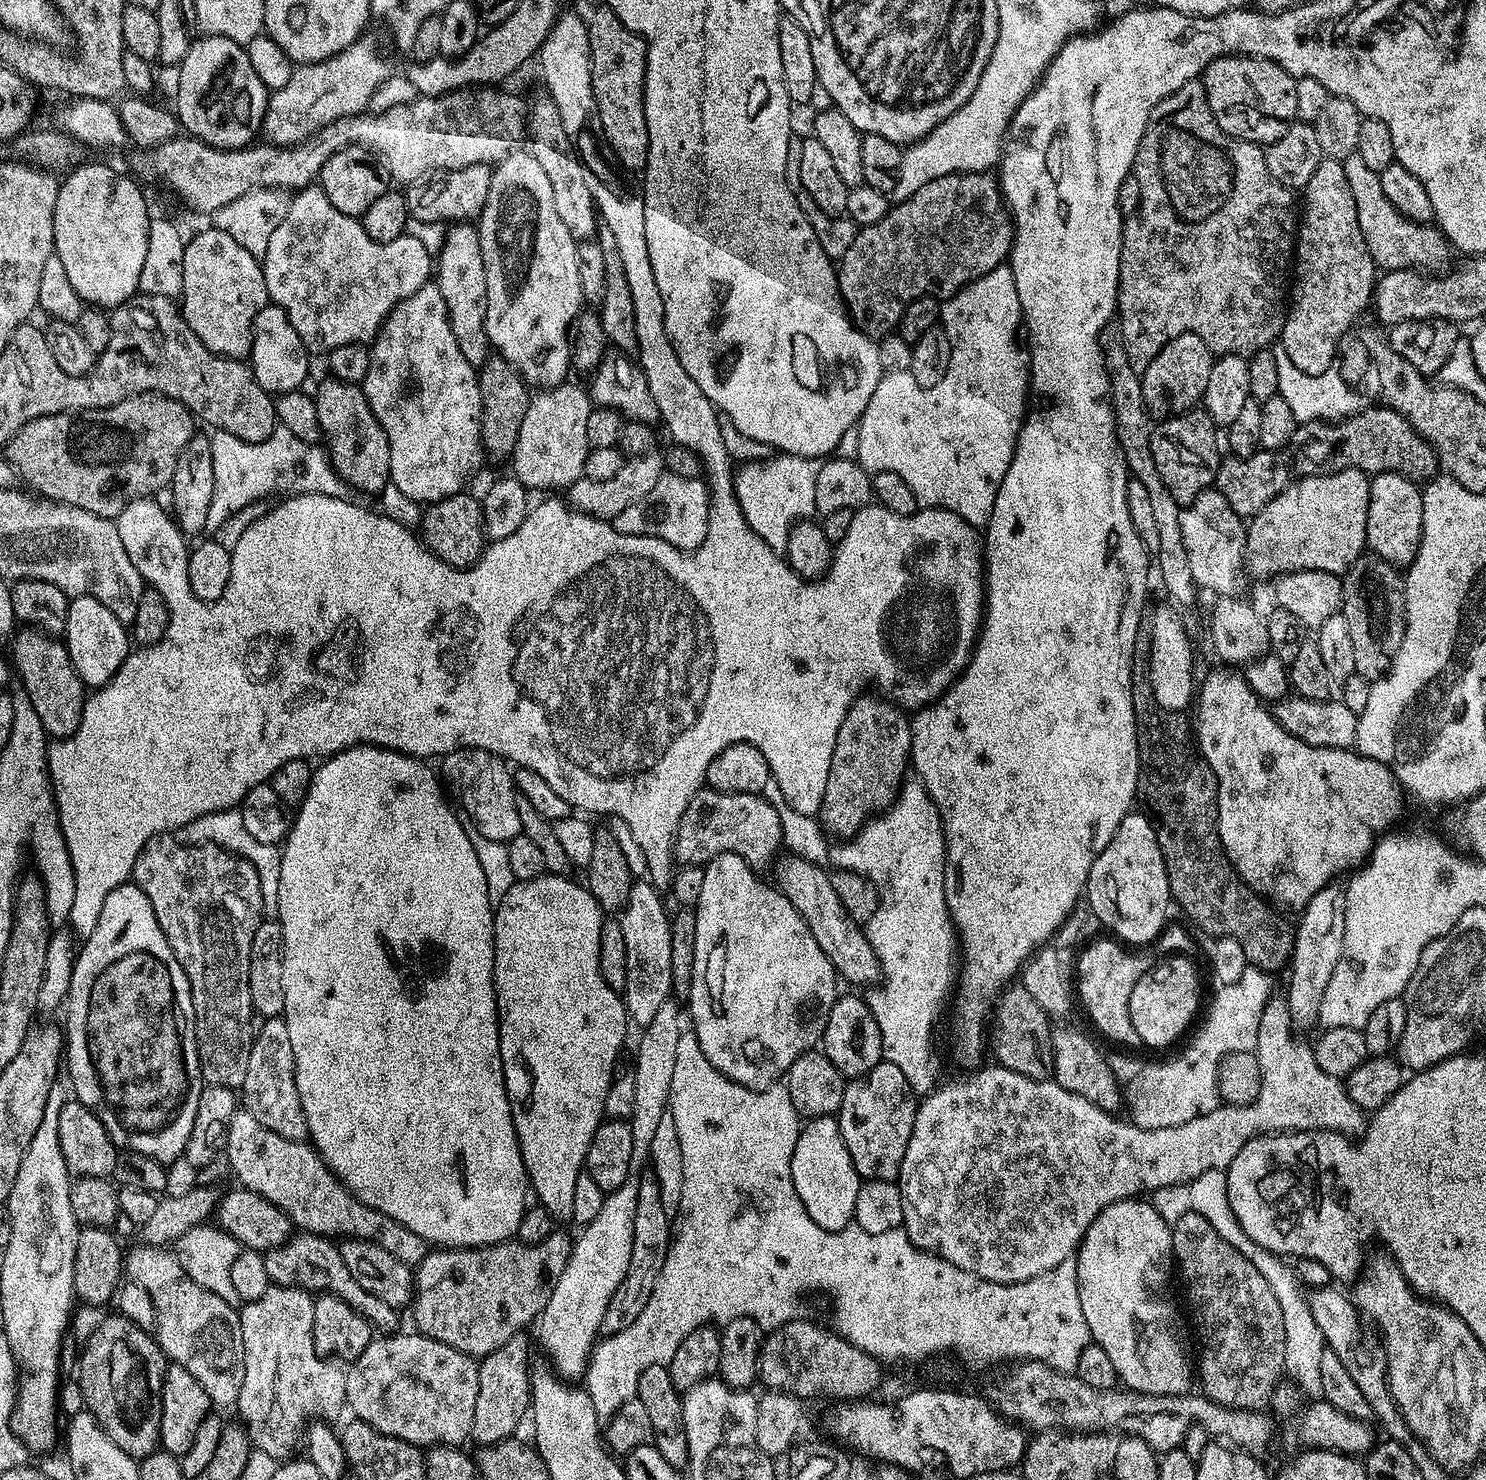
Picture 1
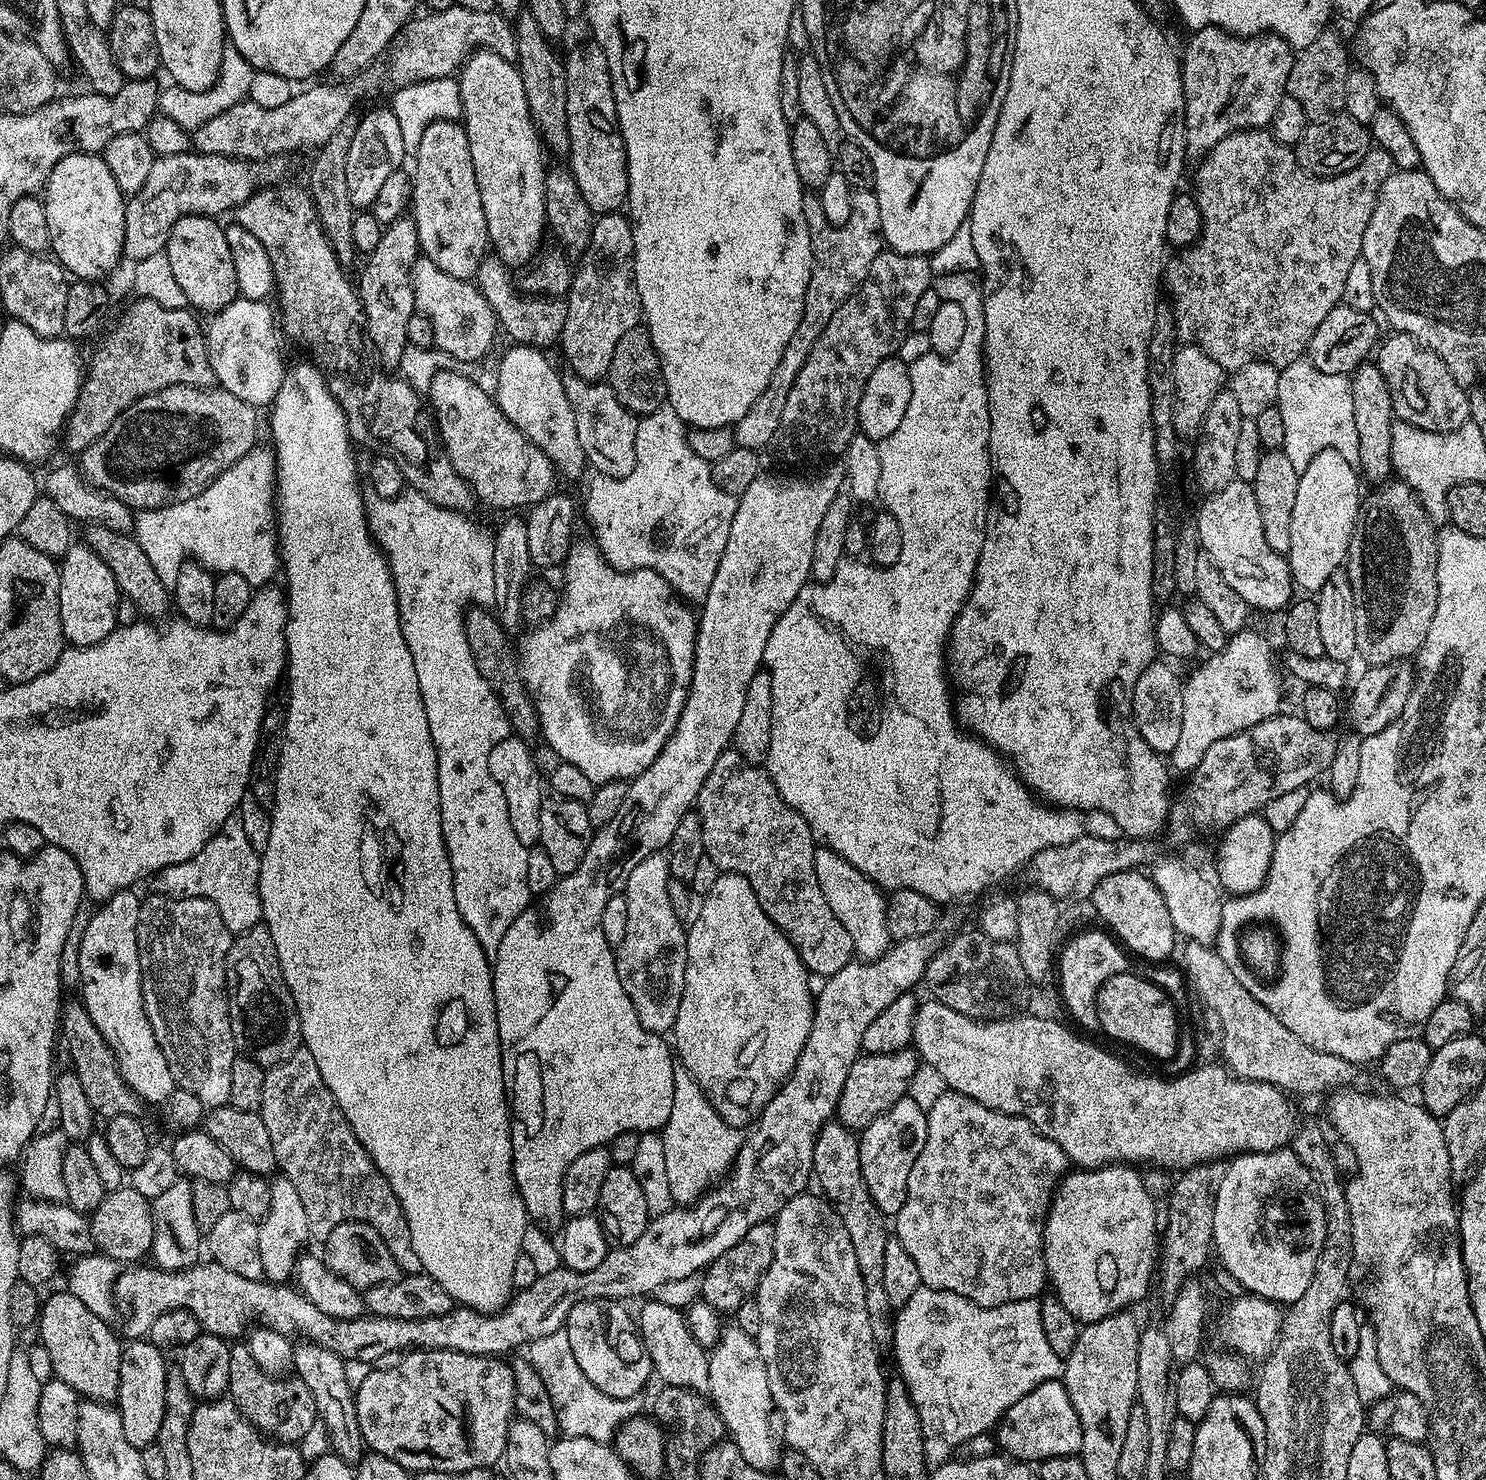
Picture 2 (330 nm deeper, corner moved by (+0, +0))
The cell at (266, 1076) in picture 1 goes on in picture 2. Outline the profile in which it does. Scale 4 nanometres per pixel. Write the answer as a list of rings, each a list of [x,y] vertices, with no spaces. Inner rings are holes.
[[[301,1046],[286,1062],[265,1071],[258,1111],[270,1133],[276,1167],[294,1182],[313,1237],[326,1237],[334,1226],[347,1220],[366,1222],[390,1246],[390,1254],[394,1254],[394,1262],[398,1262],[403,1275],[418,1276],[424,1272],[400,1200],[378,1166],[374,1166],[370,1154],[366,1154],[362,1142],[358,1142],[350,1122],[346,1122],[346,1114],[342,1114],[334,1094],[322,1082],[322,1074],[318,1074],[318,1066],[307,1048]]]

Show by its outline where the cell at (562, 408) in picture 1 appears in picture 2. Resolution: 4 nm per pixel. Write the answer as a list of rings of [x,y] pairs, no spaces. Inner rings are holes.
[[[609,210],[593,219],[590,246],[586,246],[572,274],[572,284],[566,295],[566,326],[562,326],[558,341],[565,362],[572,367],[569,368],[571,375],[603,381],[610,370],[610,358],[614,358],[614,346],[618,346],[626,330],[641,323],[640,295],[632,269],[633,254],[634,238],[627,215]]]

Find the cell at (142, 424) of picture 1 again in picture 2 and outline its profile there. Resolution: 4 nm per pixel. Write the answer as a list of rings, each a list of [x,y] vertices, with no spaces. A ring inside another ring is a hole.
[[[175,384],[161,392],[150,394],[146,398],[142,398],[138,402],[130,405],[119,418],[110,426],[110,430],[106,430],[106,434],[102,434],[102,438],[98,438],[90,445],[85,452],[79,453],[78,469],[87,483],[93,488],[99,489],[103,493],[108,493],[116,499],[120,499],[133,510],[147,510],[149,508],[165,508],[168,504],[176,502],[186,502],[186,498],[194,498],[198,494],[202,494],[202,490],[206,490],[206,486],[210,486],[210,482],[214,482],[214,478],[218,478],[218,474],[222,474],[230,466],[234,466],[234,462],[238,462],[238,458],[242,458],[251,449],[257,447],[256,440],[256,412],[257,409],[251,404],[242,402],[242,398],[234,398],[234,394],[225,392],[219,386],[206,388],[191,388],[189,384]]]

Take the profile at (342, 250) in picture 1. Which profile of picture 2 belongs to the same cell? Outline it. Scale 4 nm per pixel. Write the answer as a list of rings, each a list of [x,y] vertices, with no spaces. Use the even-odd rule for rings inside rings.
[[[420,258],[414,265],[414,289],[416,312],[430,318],[430,326],[434,326],[435,347],[445,357],[453,356],[464,364],[472,364],[491,350],[498,337],[496,316],[475,283],[450,278],[450,274],[442,274],[434,262]]]

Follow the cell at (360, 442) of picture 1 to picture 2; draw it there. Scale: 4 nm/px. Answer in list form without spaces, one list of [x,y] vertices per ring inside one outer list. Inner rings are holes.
[[[405,214],[381,231],[378,246],[367,253],[368,265],[360,272],[358,295],[364,310],[364,334],[376,353],[380,367],[385,370],[399,369],[403,352],[409,346],[406,322],[410,322],[416,312],[413,265],[420,255],[416,224],[411,215]]]

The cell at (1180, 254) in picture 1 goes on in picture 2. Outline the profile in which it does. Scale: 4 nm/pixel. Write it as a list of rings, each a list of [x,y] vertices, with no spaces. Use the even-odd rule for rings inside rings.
[[[1247,128],[1244,132],[1235,132],[1222,138],[1222,142],[1211,148],[1197,164],[1200,165],[1196,168],[1194,195],[1198,210],[1202,210],[1202,230],[1199,238],[1189,248],[1179,249],[1175,253],[1176,257],[1173,260],[1171,257],[1165,263],[1162,277],[1163,287],[1168,287],[1168,292],[1172,295],[1170,311],[1176,323],[1177,337],[1184,344],[1195,344],[1203,352],[1210,354],[1210,358],[1214,358],[1214,362],[1218,362],[1218,366],[1225,370],[1235,370],[1255,360],[1272,364],[1278,369],[1285,368],[1287,364],[1293,364],[1305,355],[1316,328],[1343,301],[1346,274],[1350,274],[1350,266],[1354,266],[1354,262],[1361,259],[1362,238],[1366,234],[1370,214],[1374,212],[1380,187],[1394,170],[1390,154],[1373,146],[1369,148],[1366,158],[1362,158],[1362,162],[1354,166],[1354,170],[1343,172],[1341,176],[1311,176],[1306,170],[1302,170],[1302,166],[1298,166],[1295,151],[1287,144],[1278,143],[1272,137],[1271,131]]]

